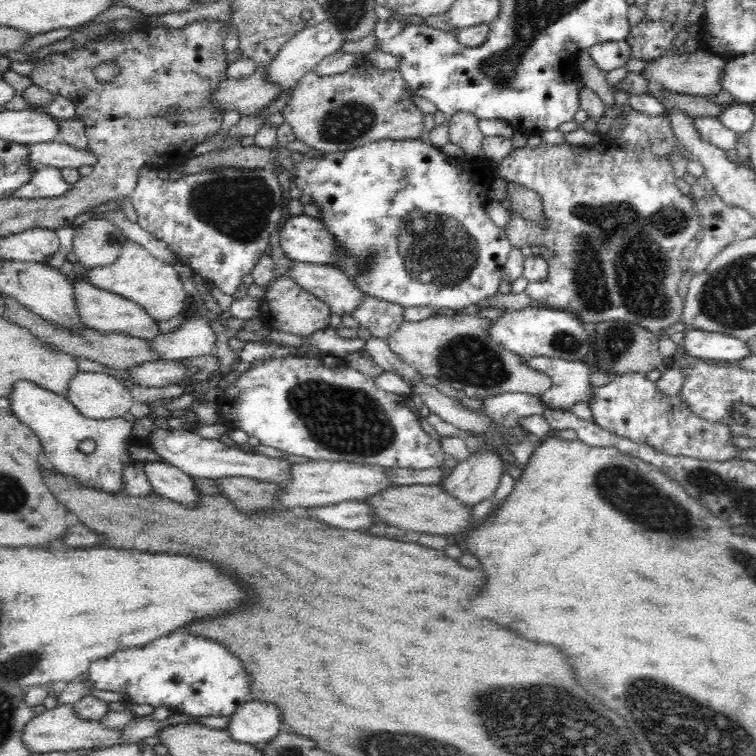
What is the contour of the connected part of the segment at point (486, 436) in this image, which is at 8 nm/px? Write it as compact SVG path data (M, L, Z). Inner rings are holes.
M503 393L481 398L480 406L474 411L477 412L477 414L487 416L487 418L493 422L493 429L486 429L485 433L480 435L480 442L483 445L480 446L479 452L475 454L493 452L494 455L500 457L502 452L497 451L506 448L506 450L510 451L510 456L514 459L515 466L523 467L526 461L528 461L528 458L530 458L530 454L538 448L540 438L534 436L532 432L528 432L528 430L520 424L520 420L522 420L522 418L528 418L528 416L532 416L532 414L541 415L544 409L546 408L538 396L525 393Z

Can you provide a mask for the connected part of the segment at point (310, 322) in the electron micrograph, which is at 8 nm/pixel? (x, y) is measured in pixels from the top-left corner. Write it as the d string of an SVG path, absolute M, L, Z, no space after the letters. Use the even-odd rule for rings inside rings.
M288 274L280 277L259 301L261 310L261 322L265 329L269 331L281 332L284 334L293 334L296 336L309 337L318 330L330 326L329 306L302 290L297 283L289 278Z

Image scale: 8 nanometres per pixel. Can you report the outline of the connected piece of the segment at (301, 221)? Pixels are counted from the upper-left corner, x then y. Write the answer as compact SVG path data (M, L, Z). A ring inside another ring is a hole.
M290 215L282 222L276 240L288 260L330 265L341 253L336 239L322 223L307 215Z

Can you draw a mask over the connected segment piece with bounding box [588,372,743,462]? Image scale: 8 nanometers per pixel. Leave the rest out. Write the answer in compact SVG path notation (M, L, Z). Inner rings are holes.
M630 372L616 377L606 386L594 388L588 406L590 420L602 428L638 444L644 443L663 454L728 462L740 459L743 449L734 445L735 434L728 425L698 416L682 401L682 394L666 395L645 374Z

